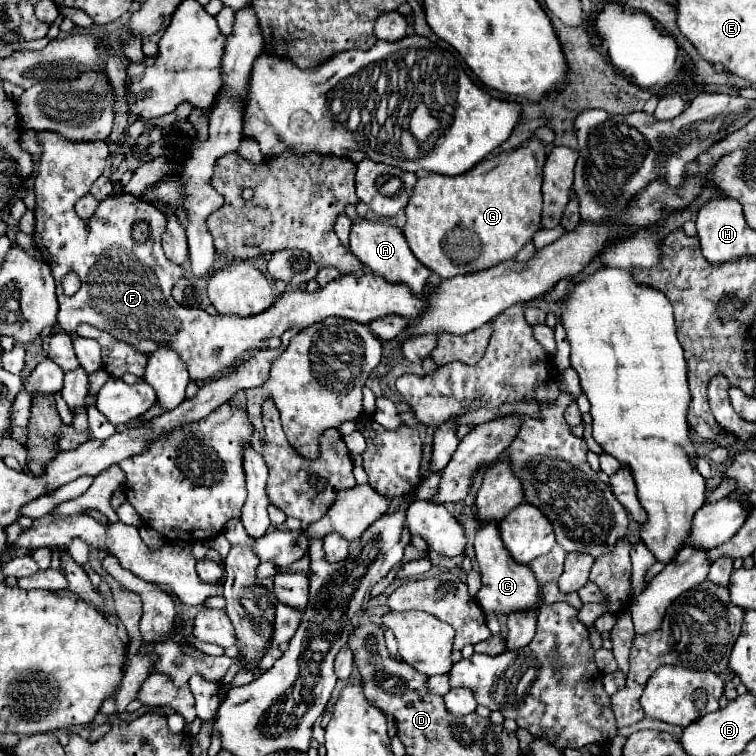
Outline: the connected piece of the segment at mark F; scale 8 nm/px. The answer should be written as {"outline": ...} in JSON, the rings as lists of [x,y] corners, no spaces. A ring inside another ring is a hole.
{"outline":[[[48,131],[38,133],[38,137],[40,137],[40,145],[42,145],[42,155],[40,155],[36,183],[34,183],[34,191],[36,191],[34,241],[44,257],[44,261],[48,261],[48,265],[54,273],[54,279],[56,279],[56,295],[58,295],[58,305],[60,305],[58,325],[70,335],[76,333],[76,327],[80,323],[88,323],[88,325],[94,325],[94,327],[114,335],[120,341],[132,345],[134,349],[142,351],[144,355],[160,349],[160,347],[170,347],[188,365],[192,381],[206,381],[206,379],[214,379],[218,373],[226,371],[232,363],[236,363],[240,357],[246,357],[250,351],[254,353],[258,349],[264,349],[266,341],[270,337],[280,337],[290,327],[296,327],[302,331],[318,321],[324,321],[326,317],[342,317],[342,319],[358,321],[362,325],[368,325],[370,321],[374,321],[378,317],[386,317],[386,315],[418,319],[428,307],[428,295],[432,293],[430,283],[426,283],[424,291],[420,295],[416,295],[408,289],[408,285],[388,283],[384,277],[378,277],[374,273],[340,275],[338,279],[330,281],[326,287],[316,289],[314,293],[286,291],[274,301],[274,305],[270,309],[266,309],[266,313],[258,313],[254,317],[208,315],[201,308],[182,307],[172,299],[172,287],[184,275],[184,271],[182,271],[182,267],[178,267],[170,259],[166,259],[166,255],[162,251],[160,237],[166,229],[166,217],[158,209],[154,209],[150,203],[146,203],[142,199],[136,199],[134,195],[118,193],[118,195],[110,195],[108,199],[104,199],[100,203],[100,209],[96,211],[96,215],[90,221],[82,221],[80,217],[76,217],[74,210],[76,201],[89,193],[94,180],[102,175],[104,167],[107,166],[107,159],[110,157],[108,143],[106,141],[74,143],[56,133],[48,133]],[[142,221],[148,223],[150,233],[144,243],[138,243],[132,237],[132,225],[142,223]],[[68,273],[76,273],[82,281],[82,289],[72,297],[66,297],[60,287],[62,277]]]}

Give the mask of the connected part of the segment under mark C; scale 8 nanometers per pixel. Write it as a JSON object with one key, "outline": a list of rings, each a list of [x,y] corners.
{"outline":[[[484,523],[478,529],[474,539],[474,551],[482,575],[482,587],[476,595],[476,601],[480,603],[482,611],[512,613],[538,609],[538,581],[534,573],[528,569],[528,565],[518,565],[514,559],[510,559],[510,553],[506,553],[506,545],[502,545],[502,539],[498,537],[496,523]]]}

